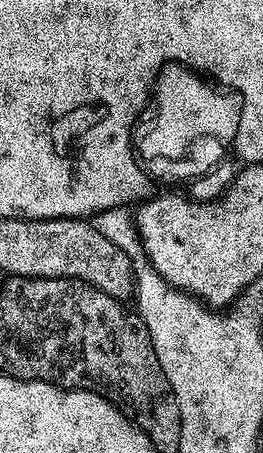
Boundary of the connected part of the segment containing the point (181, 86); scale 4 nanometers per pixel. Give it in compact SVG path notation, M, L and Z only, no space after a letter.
M184 61L161 62L148 83L139 112L127 124L130 165L144 176L147 193L154 193L162 184L206 177L207 171L235 148L245 107L246 99L234 85L192 72Z

